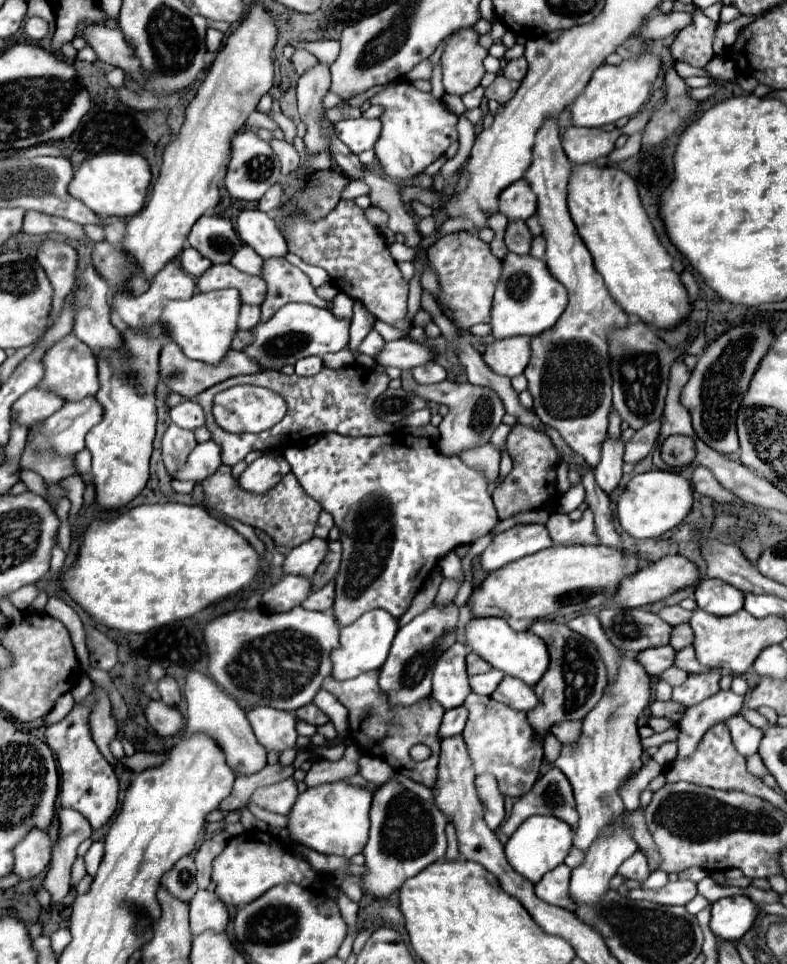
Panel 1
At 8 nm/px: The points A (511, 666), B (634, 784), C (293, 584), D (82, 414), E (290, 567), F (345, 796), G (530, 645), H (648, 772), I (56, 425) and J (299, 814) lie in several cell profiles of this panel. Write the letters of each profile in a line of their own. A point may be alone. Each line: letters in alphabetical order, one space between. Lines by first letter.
A G
B H
C
D I
E
F J

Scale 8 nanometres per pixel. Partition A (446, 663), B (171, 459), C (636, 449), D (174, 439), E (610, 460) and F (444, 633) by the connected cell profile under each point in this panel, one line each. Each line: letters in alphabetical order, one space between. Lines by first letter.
A
B D
C
E
F

